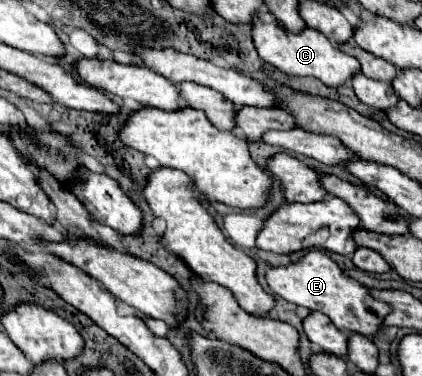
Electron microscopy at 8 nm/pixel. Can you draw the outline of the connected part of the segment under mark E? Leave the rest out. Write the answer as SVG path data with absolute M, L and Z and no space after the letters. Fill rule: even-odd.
M312 250L306 254L306 258L286 268L270 268L266 280L276 296L296 306L318 310L326 314L332 320L332 324L338 326L338 330L356 332L366 338L376 336L376 332L382 326L382 318L386 318L390 312L390 306L386 302L372 298L370 290L364 284L346 276L344 270L340 270L340 266L322 250Z

